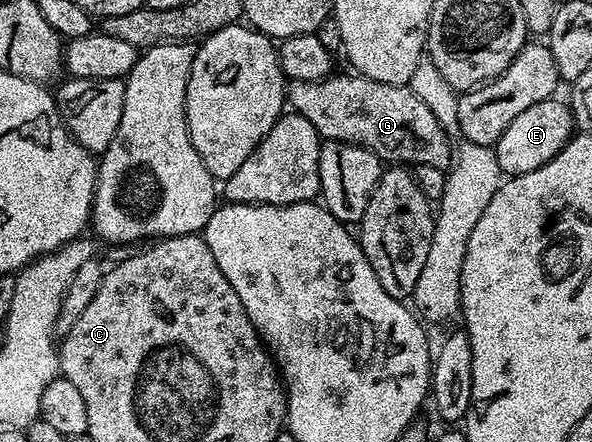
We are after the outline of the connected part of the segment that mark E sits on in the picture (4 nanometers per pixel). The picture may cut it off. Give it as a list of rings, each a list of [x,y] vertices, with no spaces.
[[[552,97],[545,101],[537,101],[525,109],[509,124],[509,129],[501,133],[501,137],[493,148],[497,161],[501,165],[504,176],[524,175],[550,159],[555,159],[557,153],[573,137],[576,130],[575,118],[571,116],[571,108],[559,97]]]

